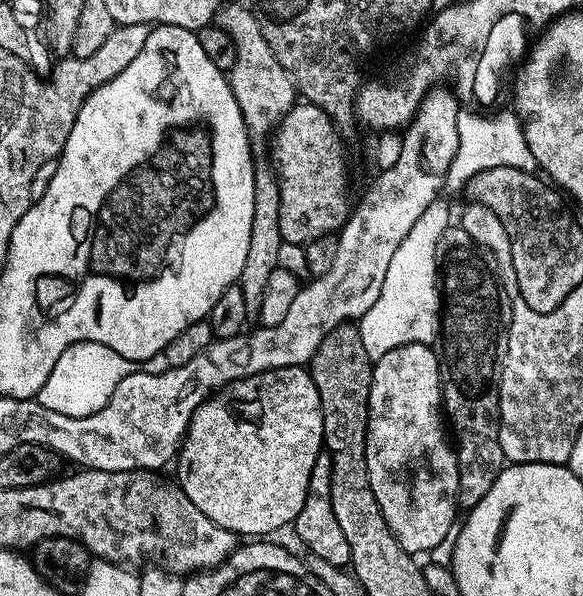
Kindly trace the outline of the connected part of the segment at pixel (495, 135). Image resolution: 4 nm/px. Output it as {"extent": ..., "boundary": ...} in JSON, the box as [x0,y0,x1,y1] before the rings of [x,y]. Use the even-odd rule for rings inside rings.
{"extent":[446,108,538,191],"boundary":[[[463,108],[458,111],[458,128],[459,148],[449,167],[446,181],[448,191],[464,189],[467,181],[483,170],[507,166],[509,169],[523,169],[534,173],[538,169],[537,159],[527,144],[524,125],[514,111],[503,110],[495,116],[485,118]]]}

